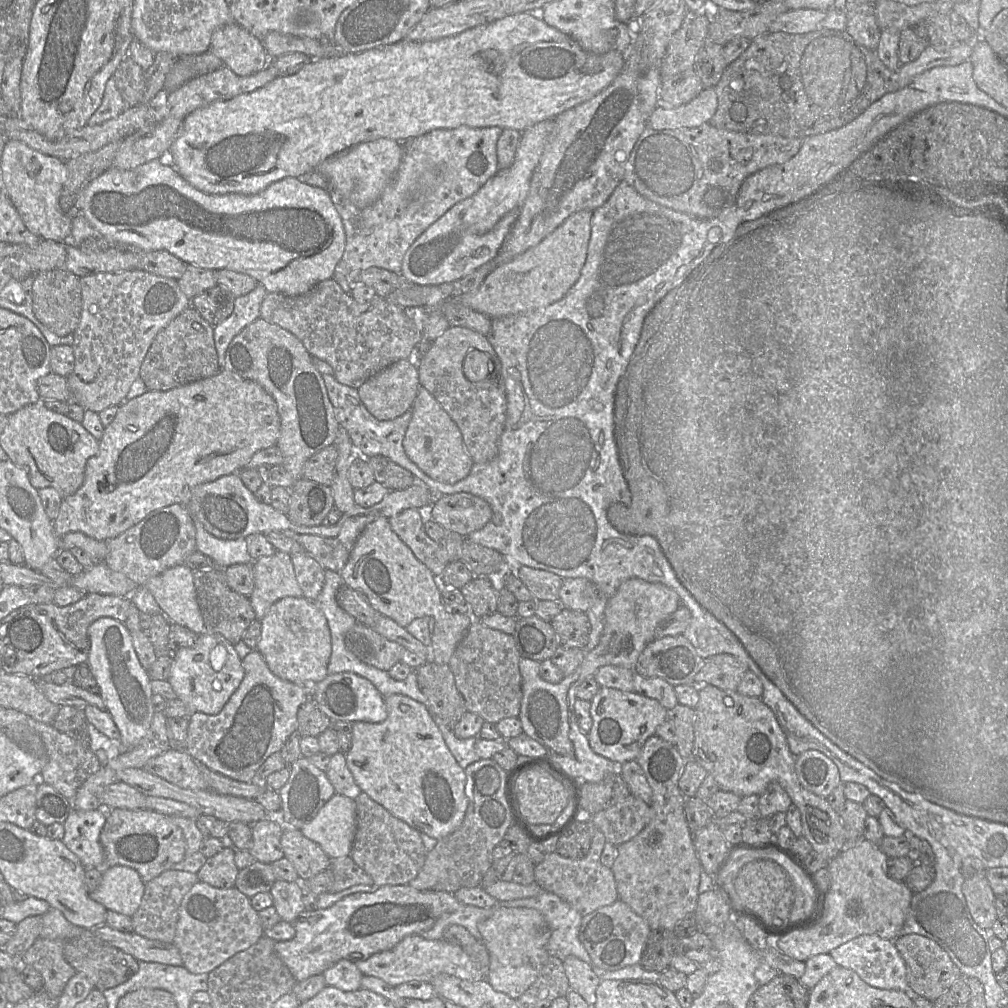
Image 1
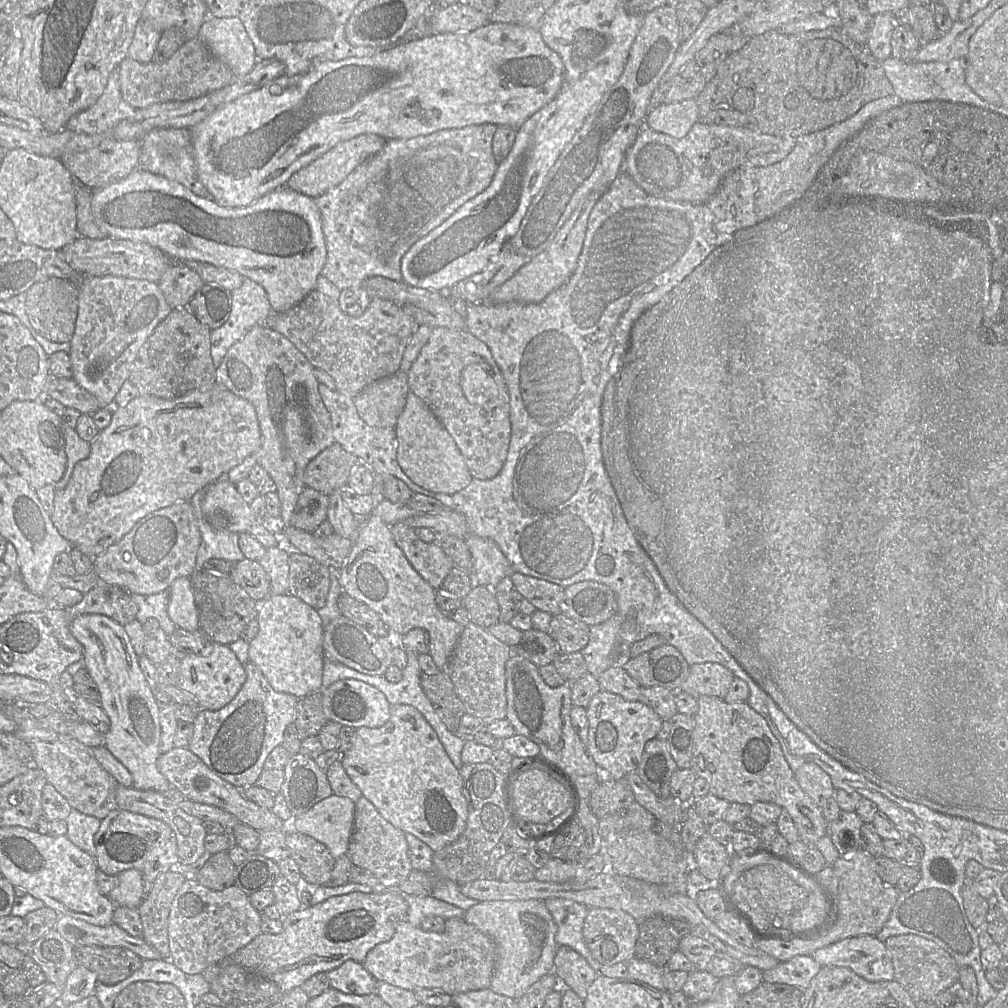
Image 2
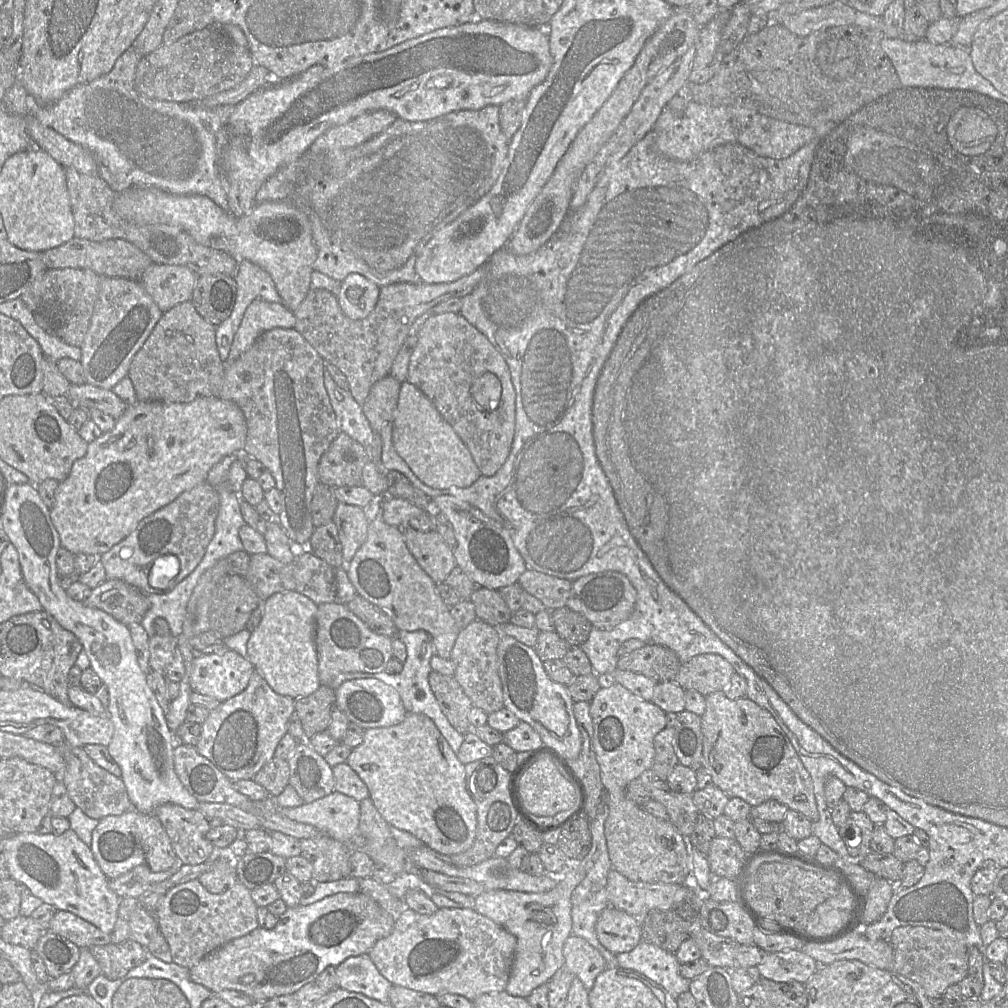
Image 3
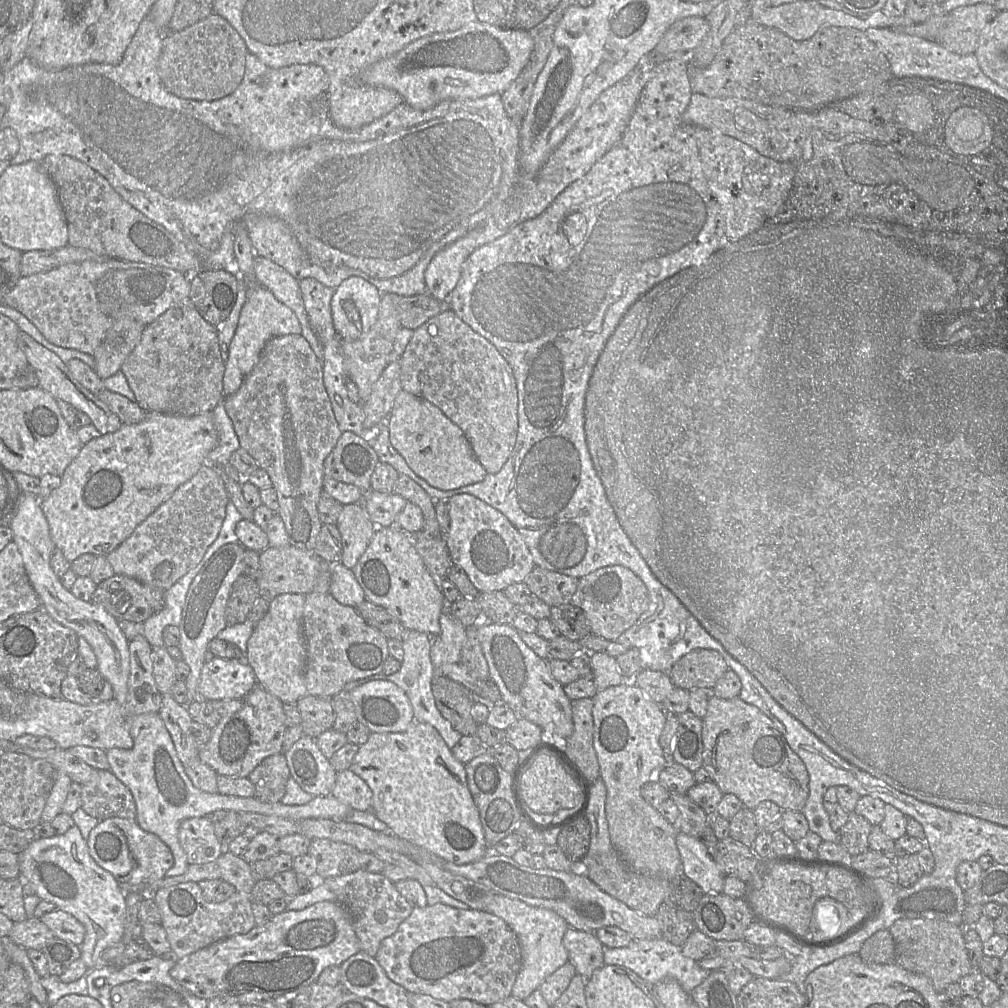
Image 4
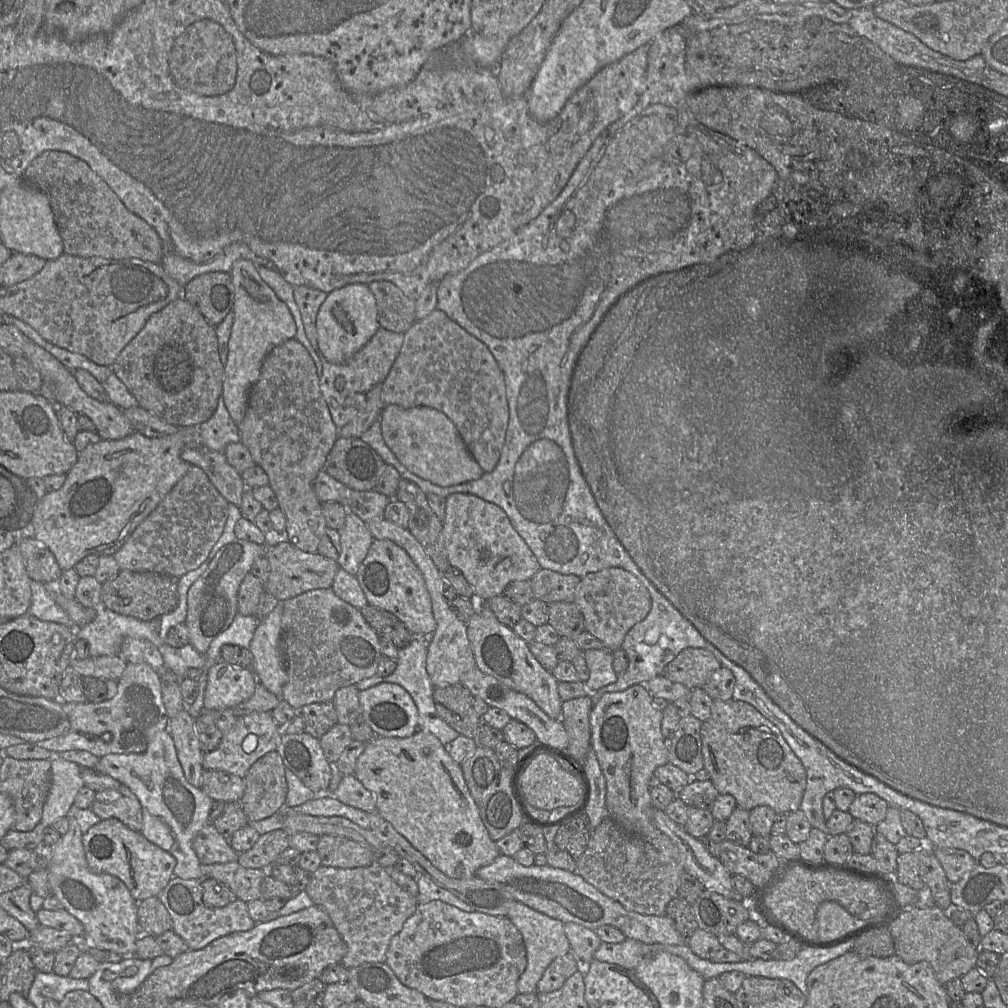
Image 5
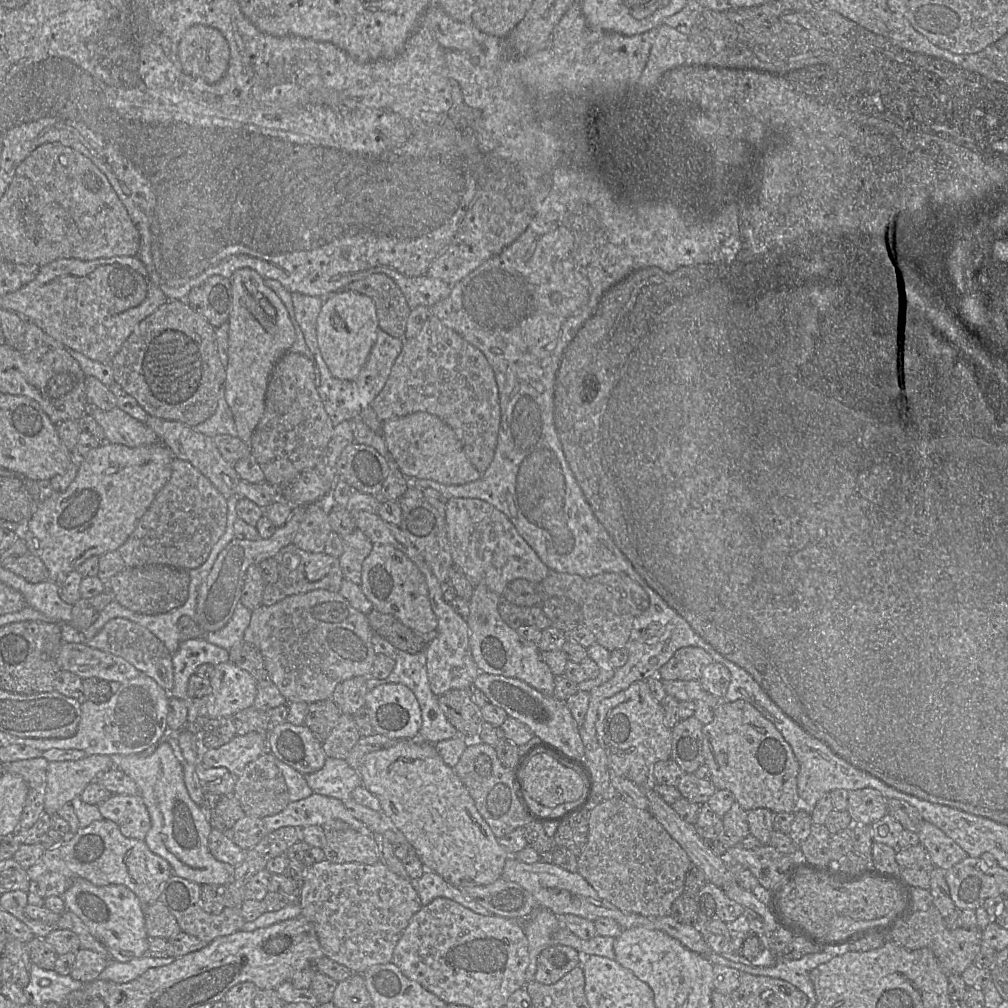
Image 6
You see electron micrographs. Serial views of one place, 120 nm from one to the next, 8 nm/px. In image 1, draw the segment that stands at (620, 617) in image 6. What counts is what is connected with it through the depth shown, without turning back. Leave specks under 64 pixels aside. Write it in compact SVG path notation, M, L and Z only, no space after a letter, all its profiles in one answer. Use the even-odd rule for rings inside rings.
M583 578L562 579L558 601L563 609L587 612L598 600L598 588Z

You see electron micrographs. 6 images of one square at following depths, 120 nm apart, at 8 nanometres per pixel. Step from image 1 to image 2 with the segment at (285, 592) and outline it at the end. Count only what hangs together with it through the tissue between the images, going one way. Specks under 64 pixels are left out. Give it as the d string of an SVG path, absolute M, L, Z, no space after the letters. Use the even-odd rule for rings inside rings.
M284 531L280 533L277 546L267 548L266 554L256 560L261 563L270 577L270 595L292 591L291 553L296 551L288 541Z

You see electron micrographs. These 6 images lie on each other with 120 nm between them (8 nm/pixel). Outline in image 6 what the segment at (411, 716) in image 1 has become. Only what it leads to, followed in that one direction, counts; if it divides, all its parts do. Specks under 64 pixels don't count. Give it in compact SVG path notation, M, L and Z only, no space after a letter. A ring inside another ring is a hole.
M418 736L412 739L400 739L400 741L392 747L368 753L363 759L358 772L361 777L362 785L379 799L382 811L407 838L413 852L420 858L426 870L437 873L455 887L488 885L501 878L505 862L510 857L510 854L499 844L498 838L494 835L490 826L477 810L475 802L469 794L468 789L455 774L453 768L445 764L434 744L429 742L420 742Z

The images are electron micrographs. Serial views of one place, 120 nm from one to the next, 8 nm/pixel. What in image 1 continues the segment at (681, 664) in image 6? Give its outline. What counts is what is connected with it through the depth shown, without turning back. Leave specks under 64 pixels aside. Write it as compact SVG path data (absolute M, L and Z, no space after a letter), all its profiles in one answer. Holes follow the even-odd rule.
M717 654L711 657L708 657L706 659L704 659L704 662L700 668L700 670L697 672L697 674L694 677L694 683L693 684L682 684L682 685L697 685L697 686L701 686L701 685L712 685L715 686L719 689L722 690L732 690L732 691L736 691L743 675L747 672L747 667L740 662L739 660L737 660L734 656L729 655L729 654Z

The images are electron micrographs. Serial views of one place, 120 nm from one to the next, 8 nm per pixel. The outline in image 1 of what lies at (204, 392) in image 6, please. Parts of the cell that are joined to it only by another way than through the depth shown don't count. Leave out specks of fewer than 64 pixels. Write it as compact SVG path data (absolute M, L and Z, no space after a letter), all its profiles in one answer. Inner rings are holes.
M190 305L160 330L139 371L139 378L146 388L149 391L169 391L217 374L221 369L218 365L213 328Z

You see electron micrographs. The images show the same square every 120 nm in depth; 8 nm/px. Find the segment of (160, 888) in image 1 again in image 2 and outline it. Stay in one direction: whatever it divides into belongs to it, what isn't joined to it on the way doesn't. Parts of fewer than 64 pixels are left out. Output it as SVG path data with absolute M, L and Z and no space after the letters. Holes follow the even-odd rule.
M178 870L160 874L151 892L138 907L143 926L143 939L161 954L163 960L171 959L168 938L171 904L186 879L186 876Z

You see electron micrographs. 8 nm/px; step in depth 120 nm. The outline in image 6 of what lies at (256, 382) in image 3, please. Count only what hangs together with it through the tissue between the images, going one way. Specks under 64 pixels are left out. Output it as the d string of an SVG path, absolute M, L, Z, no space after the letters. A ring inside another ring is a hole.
M288 351L271 372L264 414L249 441L250 452L261 467L265 482L281 489L288 487L304 470L315 469L333 430L315 386L312 362L302 354ZM314 502L305 506L304 517L292 543L306 552L322 553L331 532L326 502Z

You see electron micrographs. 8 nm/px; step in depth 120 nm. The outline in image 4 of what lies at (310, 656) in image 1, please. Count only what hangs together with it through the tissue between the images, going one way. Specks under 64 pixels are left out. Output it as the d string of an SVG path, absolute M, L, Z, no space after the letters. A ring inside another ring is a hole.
M281 594L273 598L265 616L255 624L247 644L245 661L254 670L257 683L283 703L296 703L308 694L305 684L306 648L303 634L305 598L304 594Z

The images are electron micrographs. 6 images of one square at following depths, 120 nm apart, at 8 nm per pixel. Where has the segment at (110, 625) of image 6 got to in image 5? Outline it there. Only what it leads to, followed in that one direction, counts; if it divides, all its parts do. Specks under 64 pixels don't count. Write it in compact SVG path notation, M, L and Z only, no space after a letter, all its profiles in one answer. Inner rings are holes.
M126 637L118 655L126 663L145 663L155 671L162 671L166 668L159 648L146 639Z

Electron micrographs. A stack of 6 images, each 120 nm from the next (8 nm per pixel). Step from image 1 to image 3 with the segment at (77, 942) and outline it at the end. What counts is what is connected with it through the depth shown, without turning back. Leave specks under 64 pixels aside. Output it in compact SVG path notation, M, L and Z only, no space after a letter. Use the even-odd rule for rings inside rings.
M132 939L120 944L92 946L89 950L100 966L101 974L109 980L124 977L148 957L146 948Z

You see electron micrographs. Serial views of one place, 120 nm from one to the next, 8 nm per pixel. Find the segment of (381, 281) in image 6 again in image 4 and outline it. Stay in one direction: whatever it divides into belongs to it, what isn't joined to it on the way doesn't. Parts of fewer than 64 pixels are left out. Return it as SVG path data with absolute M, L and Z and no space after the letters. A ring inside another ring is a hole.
M428 294L403 296L396 303L401 326L415 330L430 318L450 309L448 300L439 301Z

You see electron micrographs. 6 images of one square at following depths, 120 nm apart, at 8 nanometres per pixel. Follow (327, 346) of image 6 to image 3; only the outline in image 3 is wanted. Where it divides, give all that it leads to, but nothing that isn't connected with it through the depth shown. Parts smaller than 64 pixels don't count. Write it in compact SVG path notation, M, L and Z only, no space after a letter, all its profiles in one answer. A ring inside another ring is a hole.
M358 273L349 274L341 284L338 303L351 320L366 318L375 308L380 287Z

